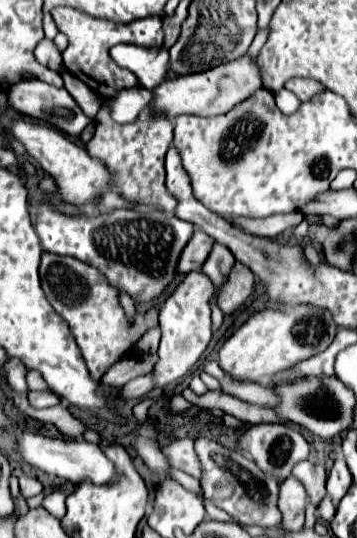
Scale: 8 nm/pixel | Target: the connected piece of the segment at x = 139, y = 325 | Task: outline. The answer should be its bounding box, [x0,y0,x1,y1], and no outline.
[39,252,159,382]

